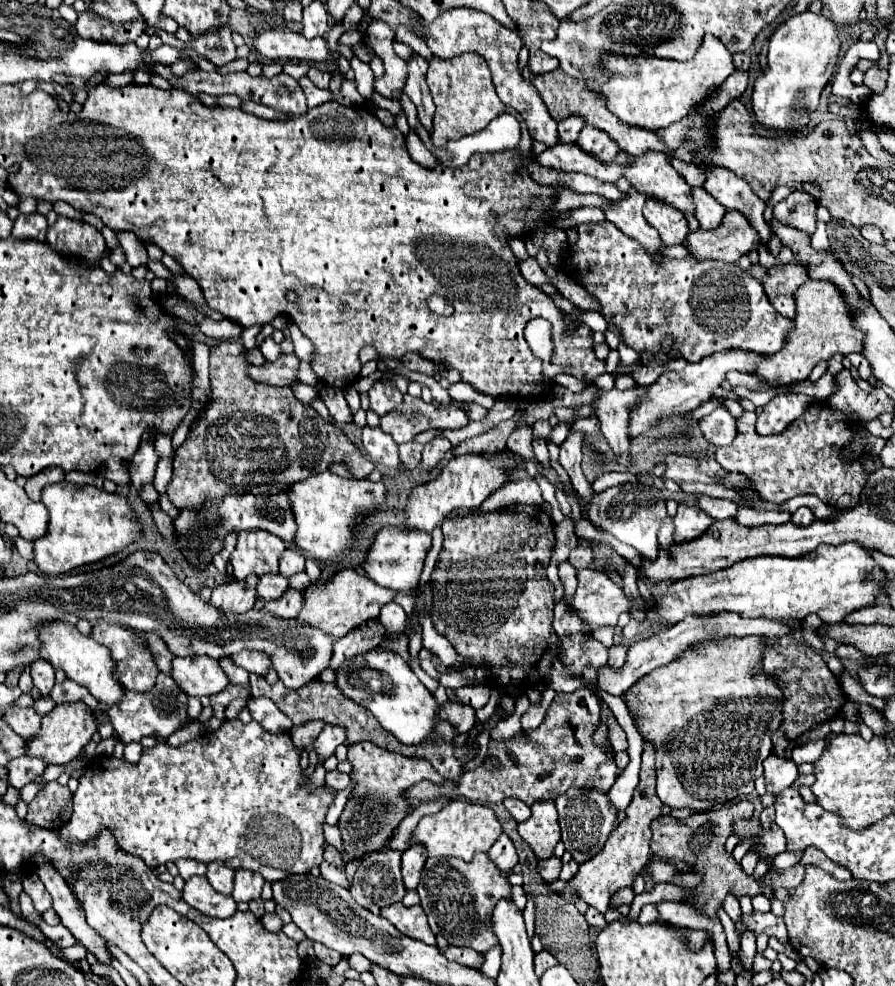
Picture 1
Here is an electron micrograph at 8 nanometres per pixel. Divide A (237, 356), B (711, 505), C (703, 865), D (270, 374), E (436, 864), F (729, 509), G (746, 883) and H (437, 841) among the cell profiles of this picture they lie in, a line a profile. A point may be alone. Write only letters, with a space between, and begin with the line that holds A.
A
B F
C G
D
E
H

